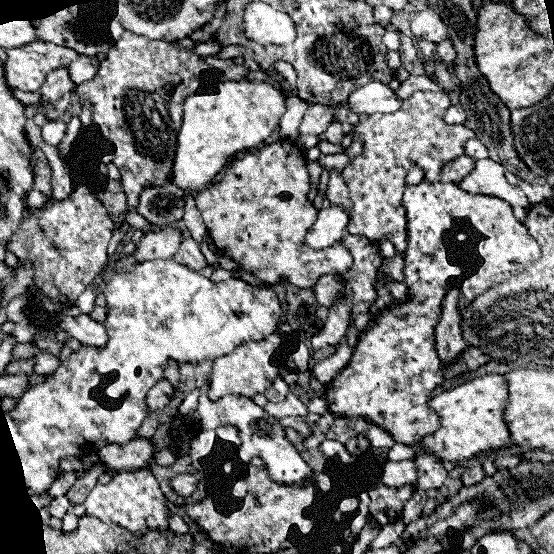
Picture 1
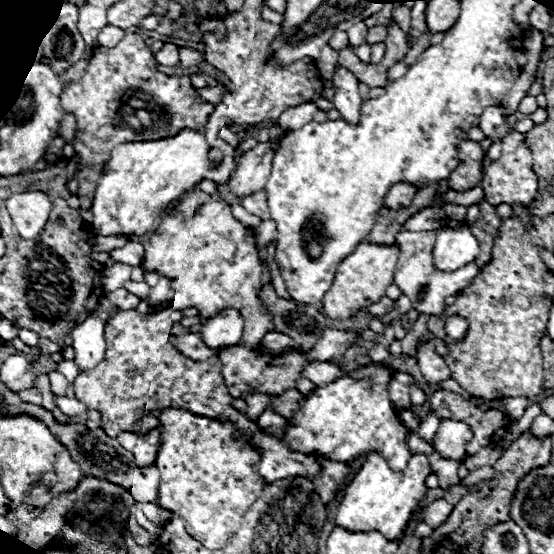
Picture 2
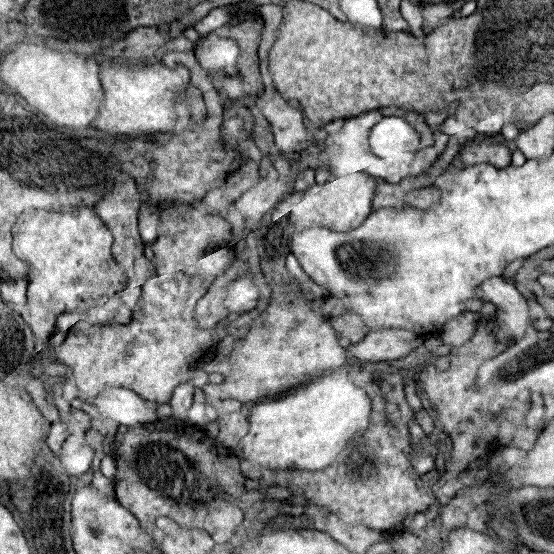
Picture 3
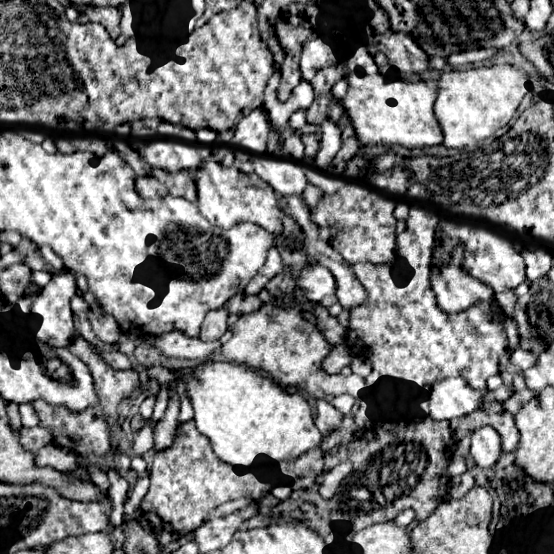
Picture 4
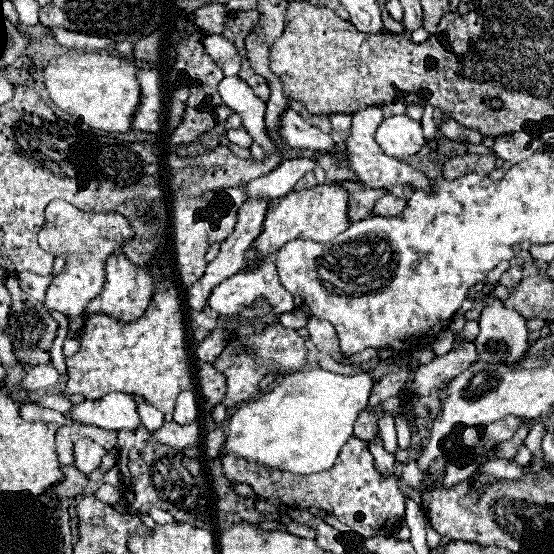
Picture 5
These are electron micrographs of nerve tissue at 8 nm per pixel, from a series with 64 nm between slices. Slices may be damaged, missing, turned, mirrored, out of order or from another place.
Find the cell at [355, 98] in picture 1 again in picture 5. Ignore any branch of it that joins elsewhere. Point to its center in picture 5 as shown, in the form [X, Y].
[116, 411]

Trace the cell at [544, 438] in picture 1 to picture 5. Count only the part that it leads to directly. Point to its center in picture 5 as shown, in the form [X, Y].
[97, 89]

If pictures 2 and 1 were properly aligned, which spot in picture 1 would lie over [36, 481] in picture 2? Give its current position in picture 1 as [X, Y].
[528, 66]

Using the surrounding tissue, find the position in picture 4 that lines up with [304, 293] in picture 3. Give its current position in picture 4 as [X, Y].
[261, 287]

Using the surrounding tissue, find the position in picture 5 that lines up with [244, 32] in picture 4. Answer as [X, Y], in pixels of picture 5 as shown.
[297, 24]

